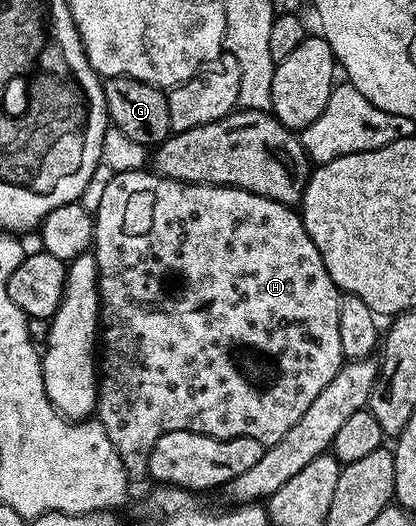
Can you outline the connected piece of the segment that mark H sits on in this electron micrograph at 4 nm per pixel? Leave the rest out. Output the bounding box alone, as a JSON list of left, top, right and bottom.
[93,170,345,481]

